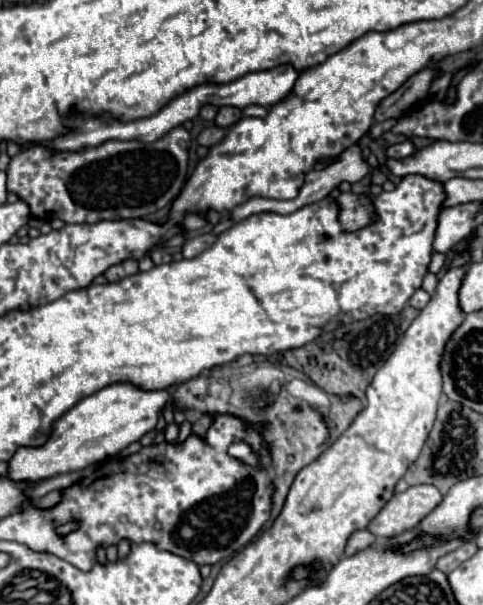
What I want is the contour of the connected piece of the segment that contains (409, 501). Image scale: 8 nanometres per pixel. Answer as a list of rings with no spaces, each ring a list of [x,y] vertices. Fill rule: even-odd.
[[[414,485],[414,487],[408,487],[404,493],[396,493],[384,505],[384,509],[368,525],[368,531],[374,533],[376,537],[382,537],[382,539],[386,539],[386,537],[398,537],[404,531],[410,531],[410,529],[418,527],[420,521],[426,515],[430,515],[434,511],[434,507],[438,507],[440,501],[442,501],[442,493],[434,485]]]

